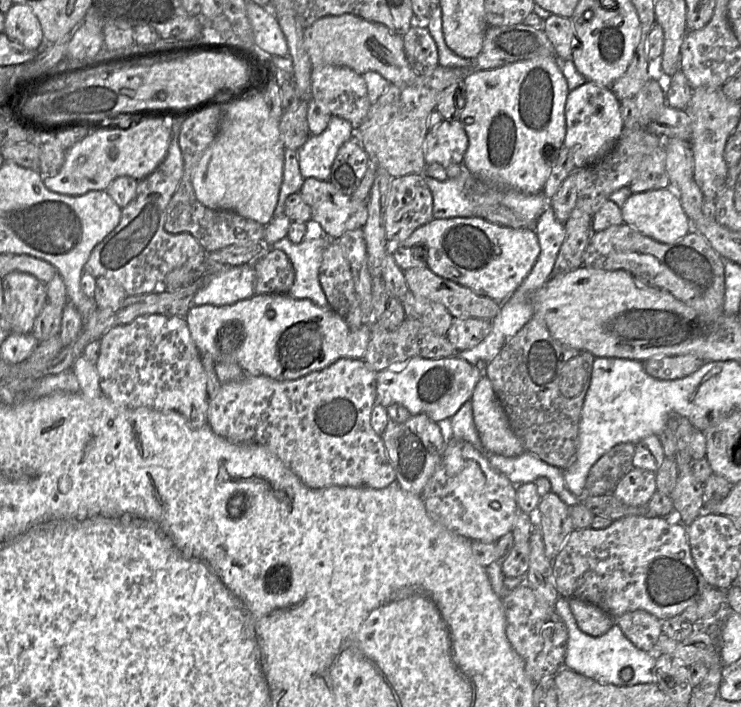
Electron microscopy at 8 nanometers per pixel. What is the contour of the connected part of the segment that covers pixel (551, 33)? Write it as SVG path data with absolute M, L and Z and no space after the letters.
M552 14L544 22L544 32L553 46L556 58L561 61L572 60L573 49L578 43L571 20Z

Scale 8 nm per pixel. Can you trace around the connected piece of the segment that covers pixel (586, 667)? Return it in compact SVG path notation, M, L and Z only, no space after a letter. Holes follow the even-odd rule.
M560 597L554 606L557 617L564 623L568 633L567 651L564 667L581 675L591 677L601 683L614 684L616 686L634 686L638 684L657 684L654 675L656 653L647 652L637 648L622 632L620 627L614 624L604 635L593 637L582 632L570 610L568 599ZM629 667L633 670L631 680L625 682L620 673L622 669Z

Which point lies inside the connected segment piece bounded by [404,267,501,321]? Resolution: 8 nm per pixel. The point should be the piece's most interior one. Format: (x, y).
(461, 302)

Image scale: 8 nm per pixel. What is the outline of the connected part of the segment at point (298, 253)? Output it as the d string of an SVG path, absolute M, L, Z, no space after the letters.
M327 236L319 239L304 239L295 244L288 237L270 245L282 250L290 259L295 279L288 294L295 299L309 299L322 308L330 308L326 295L319 282L319 269L323 252L331 240Z

